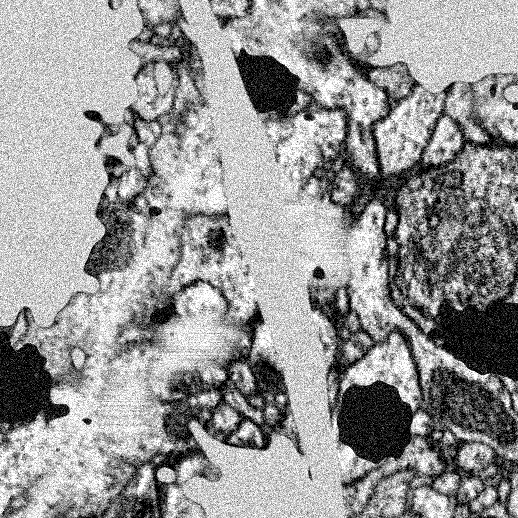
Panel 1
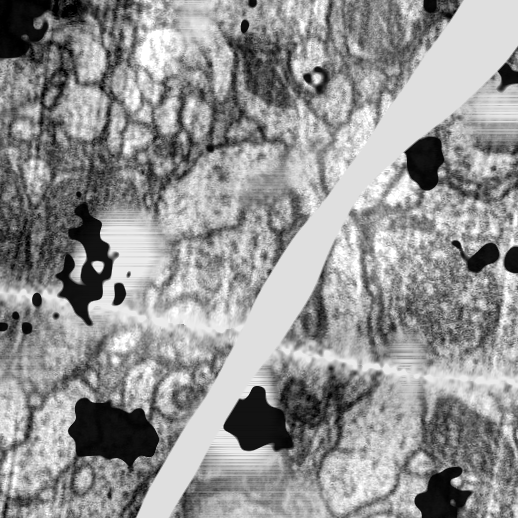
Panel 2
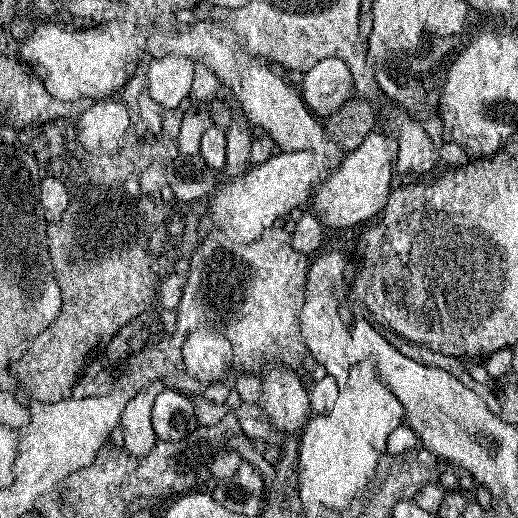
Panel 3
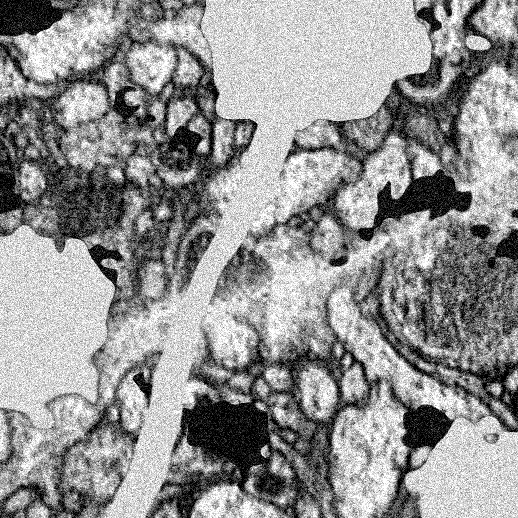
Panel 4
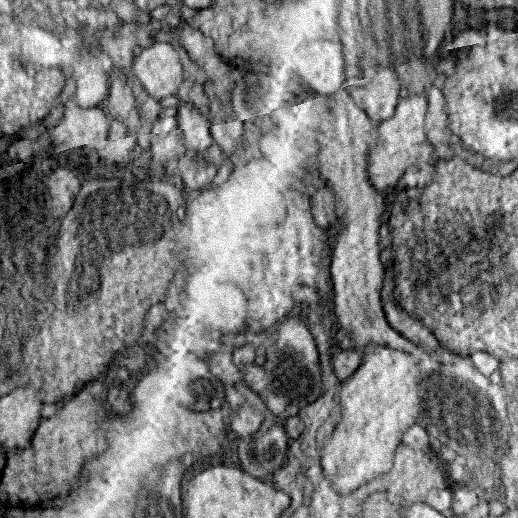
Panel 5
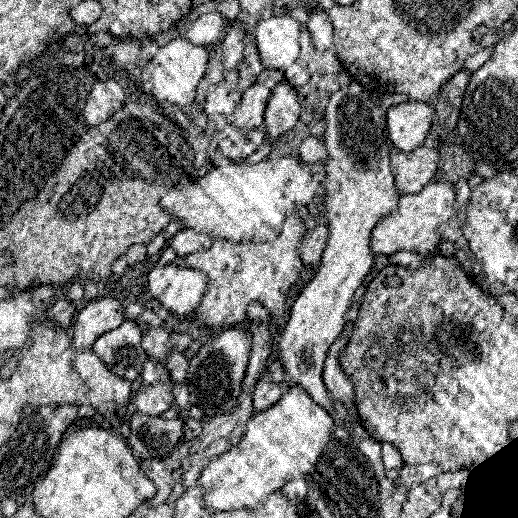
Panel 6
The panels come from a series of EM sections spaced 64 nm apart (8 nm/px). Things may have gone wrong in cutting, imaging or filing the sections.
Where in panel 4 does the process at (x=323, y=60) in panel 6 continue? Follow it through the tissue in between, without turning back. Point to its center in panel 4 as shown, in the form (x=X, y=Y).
(x=190, y=73)

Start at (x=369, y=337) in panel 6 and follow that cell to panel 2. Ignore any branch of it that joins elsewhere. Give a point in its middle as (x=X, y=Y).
(x=514, y=236)

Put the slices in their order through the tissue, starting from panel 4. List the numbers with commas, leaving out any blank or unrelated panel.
4, 3, 1, 2, 5, 6

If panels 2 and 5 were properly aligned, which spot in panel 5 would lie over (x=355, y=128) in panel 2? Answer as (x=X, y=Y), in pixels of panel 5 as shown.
(x=400, y=123)

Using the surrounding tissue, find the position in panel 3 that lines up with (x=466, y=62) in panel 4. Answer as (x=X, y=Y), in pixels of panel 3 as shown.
(x=457, y=35)

